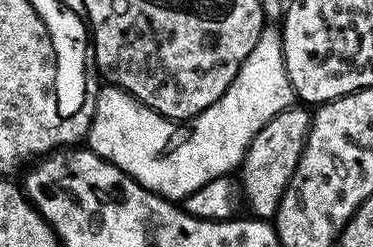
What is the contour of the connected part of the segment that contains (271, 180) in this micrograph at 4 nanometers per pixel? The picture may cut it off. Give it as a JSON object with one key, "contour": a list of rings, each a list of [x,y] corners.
{"contour":[[[291,106],[273,116],[256,134],[256,138],[252,138],[240,165],[240,192],[245,207],[247,204],[255,217],[273,218],[278,213],[280,198],[284,198],[284,190],[302,157],[311,119],[311,113],[305,107]]]}

